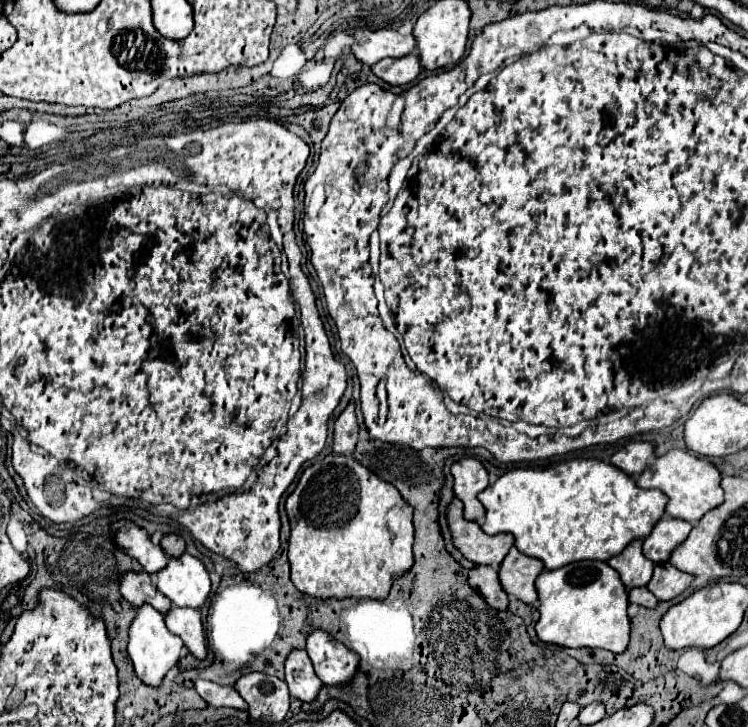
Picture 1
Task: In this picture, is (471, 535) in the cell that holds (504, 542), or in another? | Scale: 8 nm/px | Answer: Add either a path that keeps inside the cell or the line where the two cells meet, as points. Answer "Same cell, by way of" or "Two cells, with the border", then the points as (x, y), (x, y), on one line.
Same cell, by way of (487, 542)

